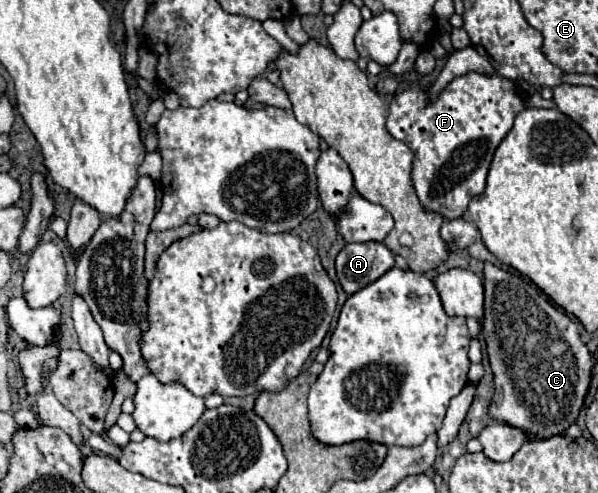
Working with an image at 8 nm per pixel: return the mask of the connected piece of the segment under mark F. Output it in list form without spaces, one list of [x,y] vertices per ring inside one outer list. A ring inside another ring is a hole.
[[[466,73],[462,77],[456,77],[440,91],[436,101],[430,101],[428,89],[422,87],[410,87],[402,93],[396,93],[390,103],[390,115],[386,127],[394,139],[404,141],[414,151],[412,179],[420,203],[426,209],[444,215],[446,219],[462,217],[468,209],[470,199],[478,197],[484,191],[494,151],[500,145],[500,141],[508,135],[514,117],[522,109],[526,109],[526,99],[520,95],[518,85],[512,79],[500,77],[496,73],[492,75]]]

